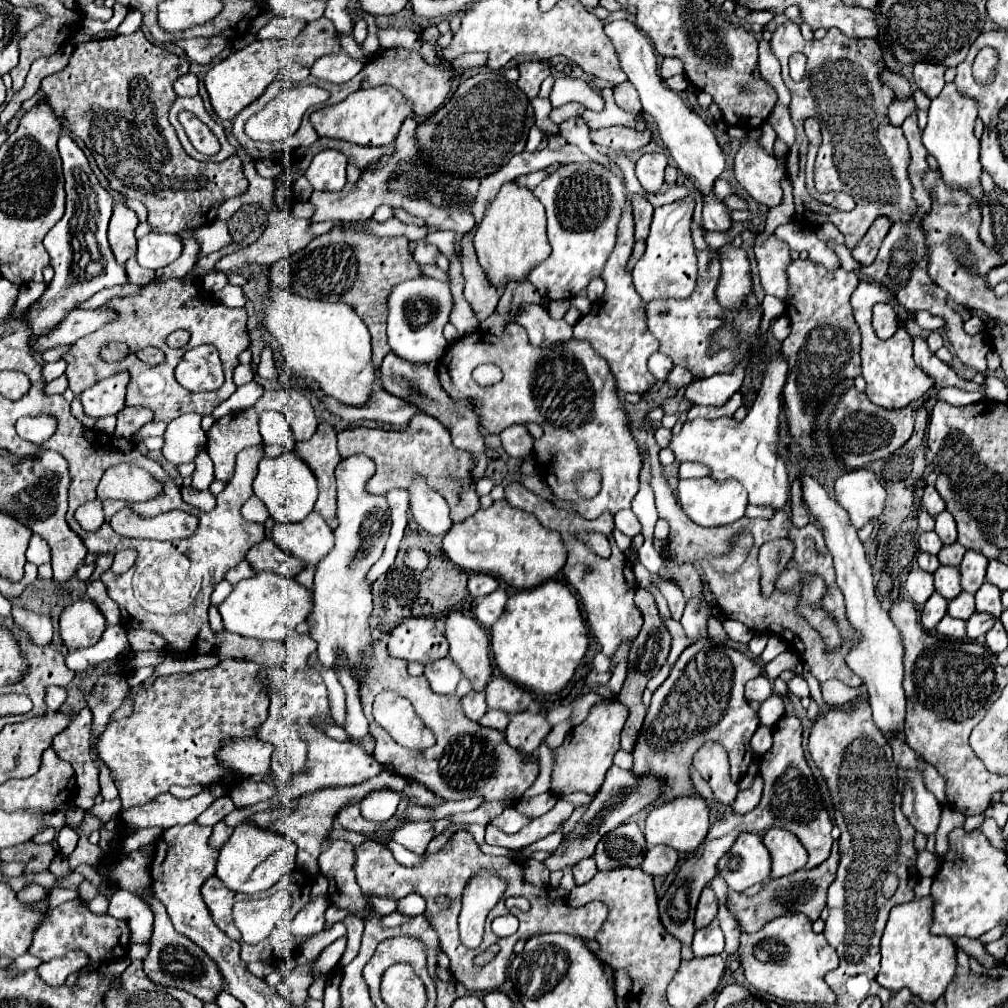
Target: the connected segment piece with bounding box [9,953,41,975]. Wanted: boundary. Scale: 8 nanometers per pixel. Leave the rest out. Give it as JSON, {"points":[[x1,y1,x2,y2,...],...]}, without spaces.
{"points":[[25,953,25,955,17,957,17,959,9,965,9,973,11,973,11,975,17,975,19,971,35,969,35,967,39,967,39,965,41,965,41,959,37,959,37,957,29,957,29,955]]}

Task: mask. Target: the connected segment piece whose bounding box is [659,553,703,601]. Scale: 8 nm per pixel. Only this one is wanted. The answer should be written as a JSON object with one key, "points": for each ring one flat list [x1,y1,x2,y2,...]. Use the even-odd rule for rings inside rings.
{"points":[[667,553,667,571,663,571,659,575,669,579,669,581,675,581,683,589,683,595,685,595,687,601,691,597,695,597,695,595,703,595,703,591,701,591,701,575,695,569,695,565,689,565,689,563,687,565,675,565,671,561,671,553]]}

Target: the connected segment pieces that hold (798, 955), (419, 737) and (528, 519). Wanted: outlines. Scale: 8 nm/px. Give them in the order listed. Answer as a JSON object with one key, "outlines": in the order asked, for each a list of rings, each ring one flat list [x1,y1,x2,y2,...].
{"outlines":[[[791,911,789,915,781,915,769,923,765,923,755,933,741,933,741,947,739,947,739,963,745,971,745,979,761,993,769,993,773,997,779,997,783,1001,791,1003,805,1003,805,1005,833,1005,835,993,825,985,823,977,827,971,835,969,839,965,839,957,835,949,827,943,823,935,817,935,811,931,811,921,801,915,799,911]],[[383,691,375,697,373,717,377,725,403,747,427,749,435,743,433,731,421,723,419,715,413,711,413,705,391,691]],[[495,501,489,509,479,509,463,523,453,525,453,529,443,537,443,551,457,567,469,573,487,573,493,577,497,573,515,589,533,589,553,579,567,559,559,533,547,531,537,517,511,507,507,501]]]}

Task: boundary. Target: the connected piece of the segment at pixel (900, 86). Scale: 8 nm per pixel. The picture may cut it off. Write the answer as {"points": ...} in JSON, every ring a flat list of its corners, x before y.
{"points":[[887,67,881,69,881,75,879,75,881,83,885,83,893,93,895,93,895,101,905,101,905,99,911,99,913,91,909,87,909,79,901,73,895,73]]}

